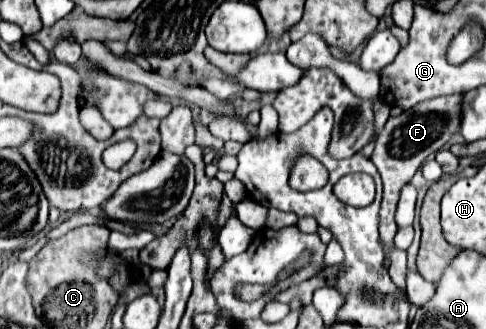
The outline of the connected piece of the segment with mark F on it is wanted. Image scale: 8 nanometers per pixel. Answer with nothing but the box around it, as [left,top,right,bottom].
[371,96,461,288]

